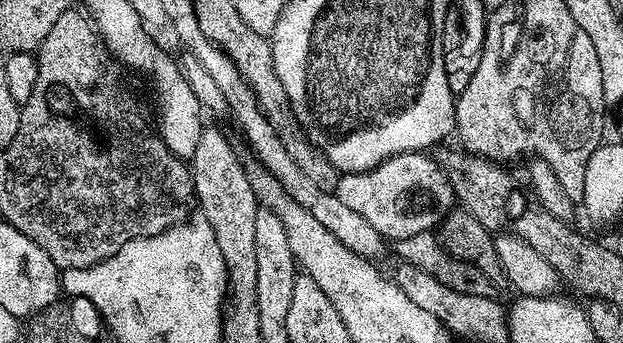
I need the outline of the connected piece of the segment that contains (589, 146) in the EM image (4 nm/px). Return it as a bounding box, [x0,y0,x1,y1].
[455,16,607,202]

